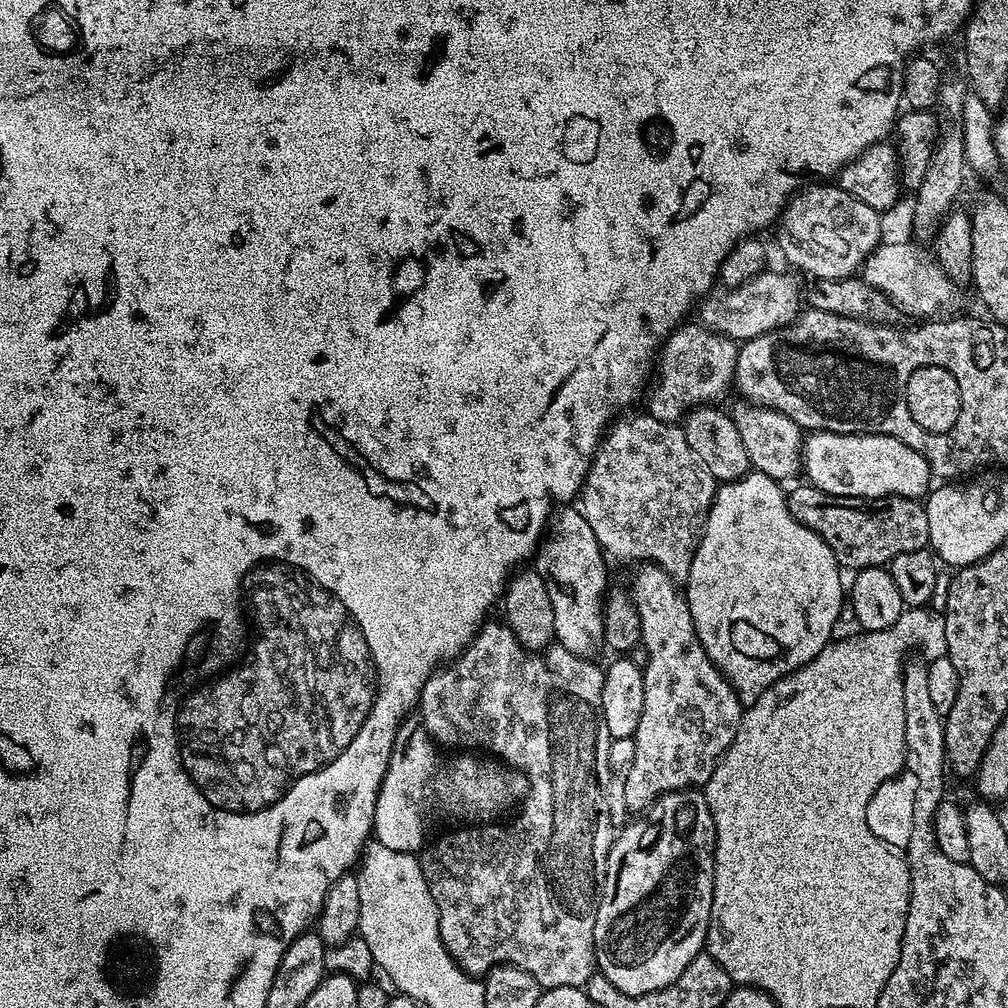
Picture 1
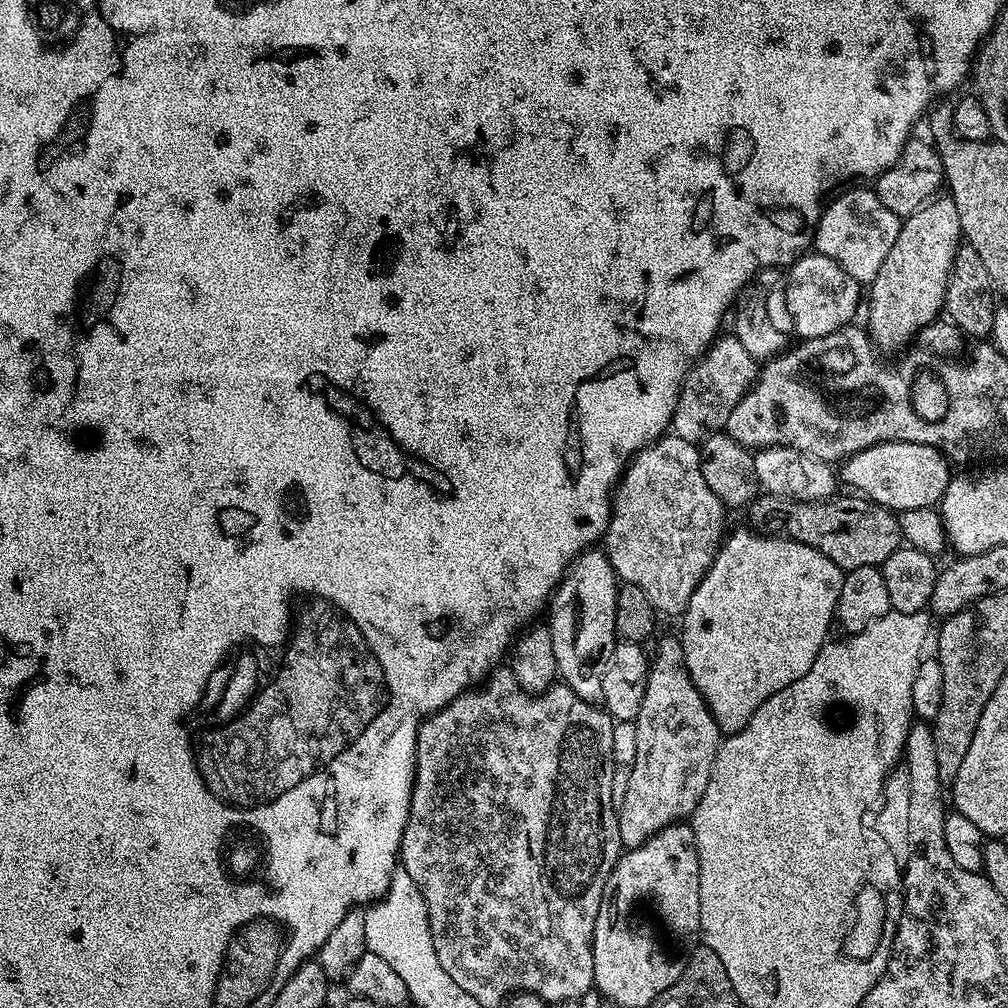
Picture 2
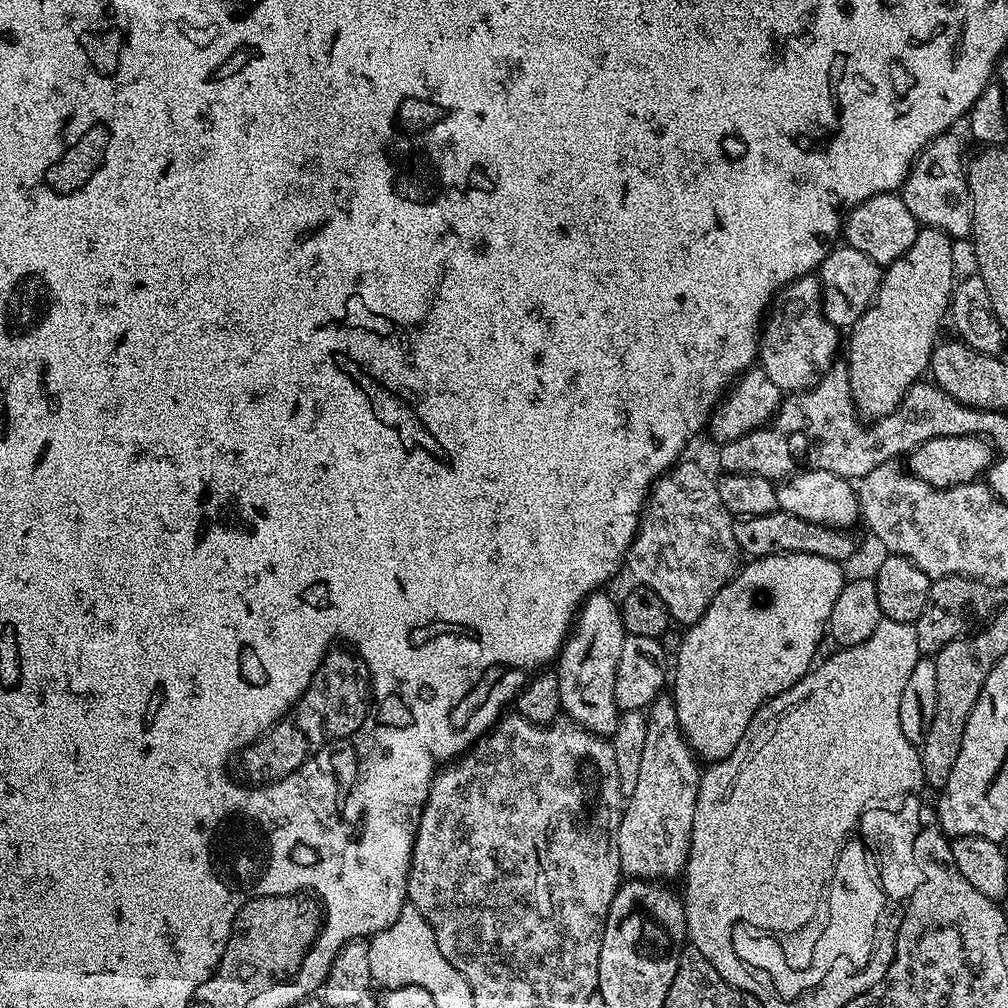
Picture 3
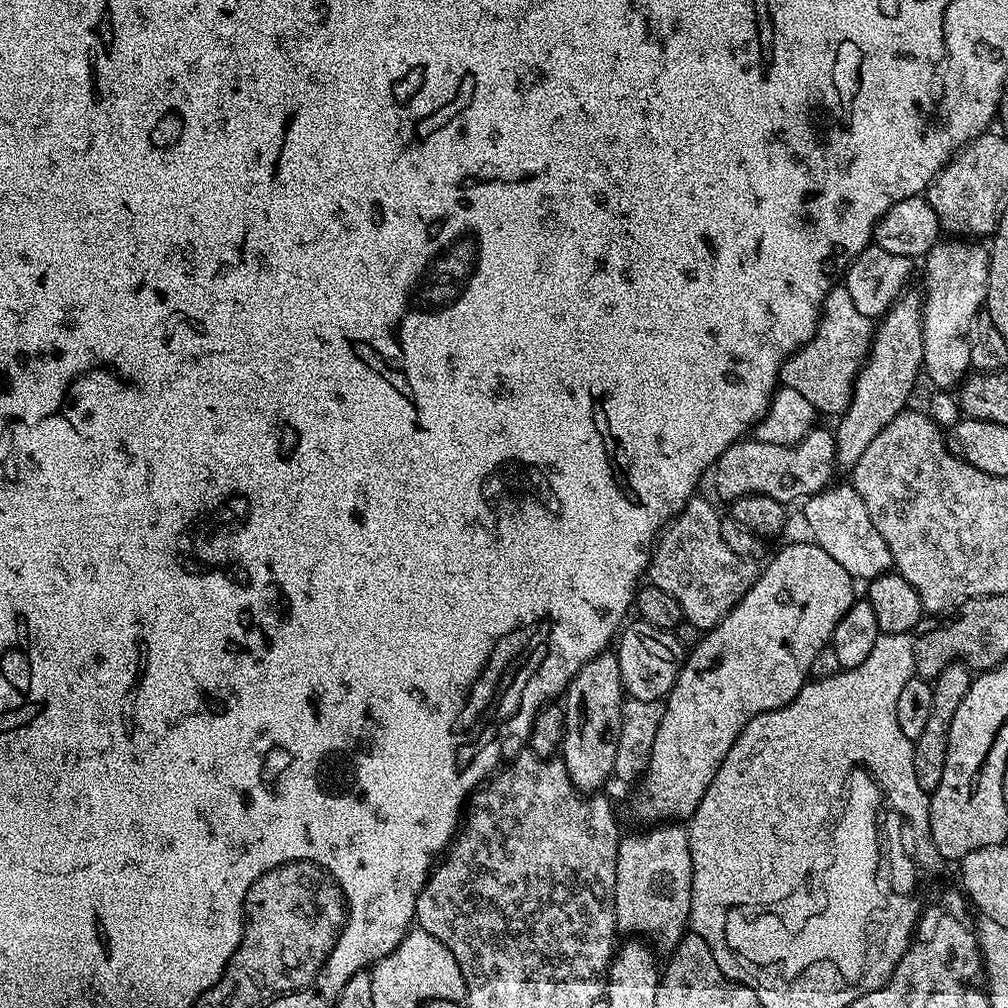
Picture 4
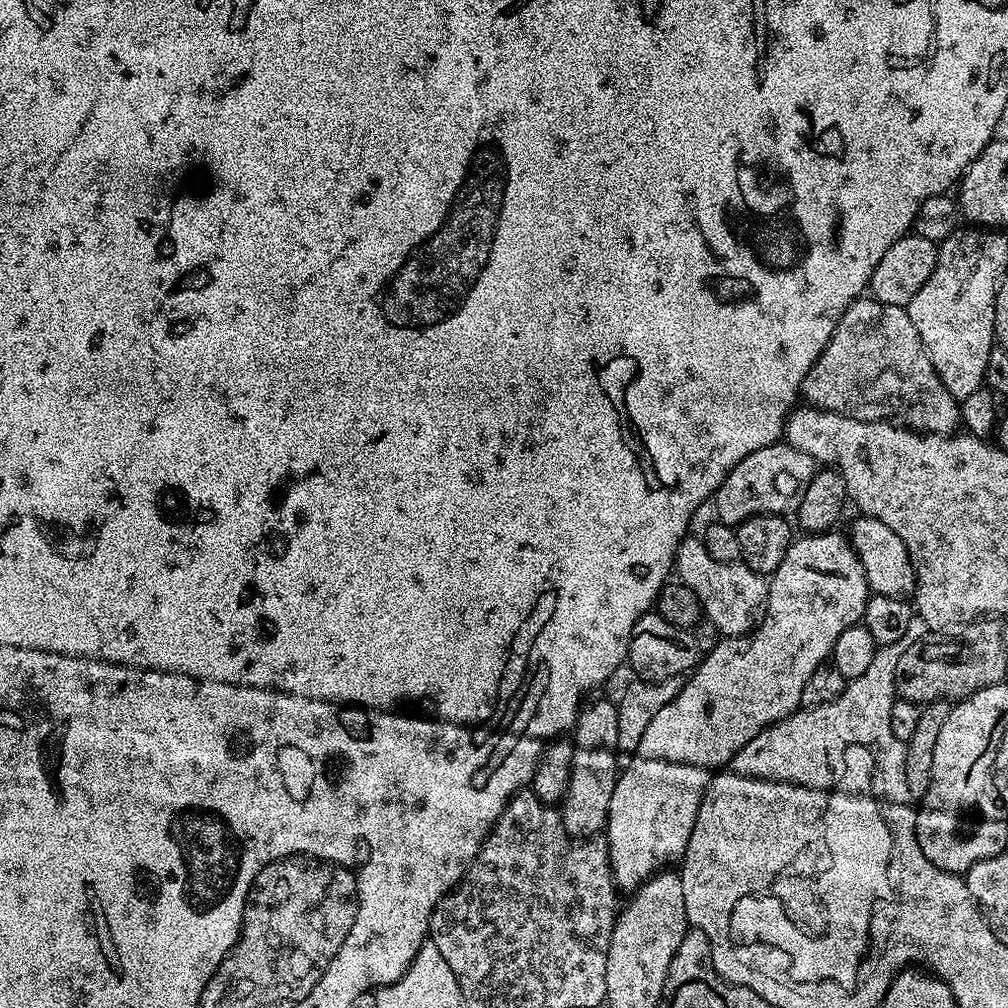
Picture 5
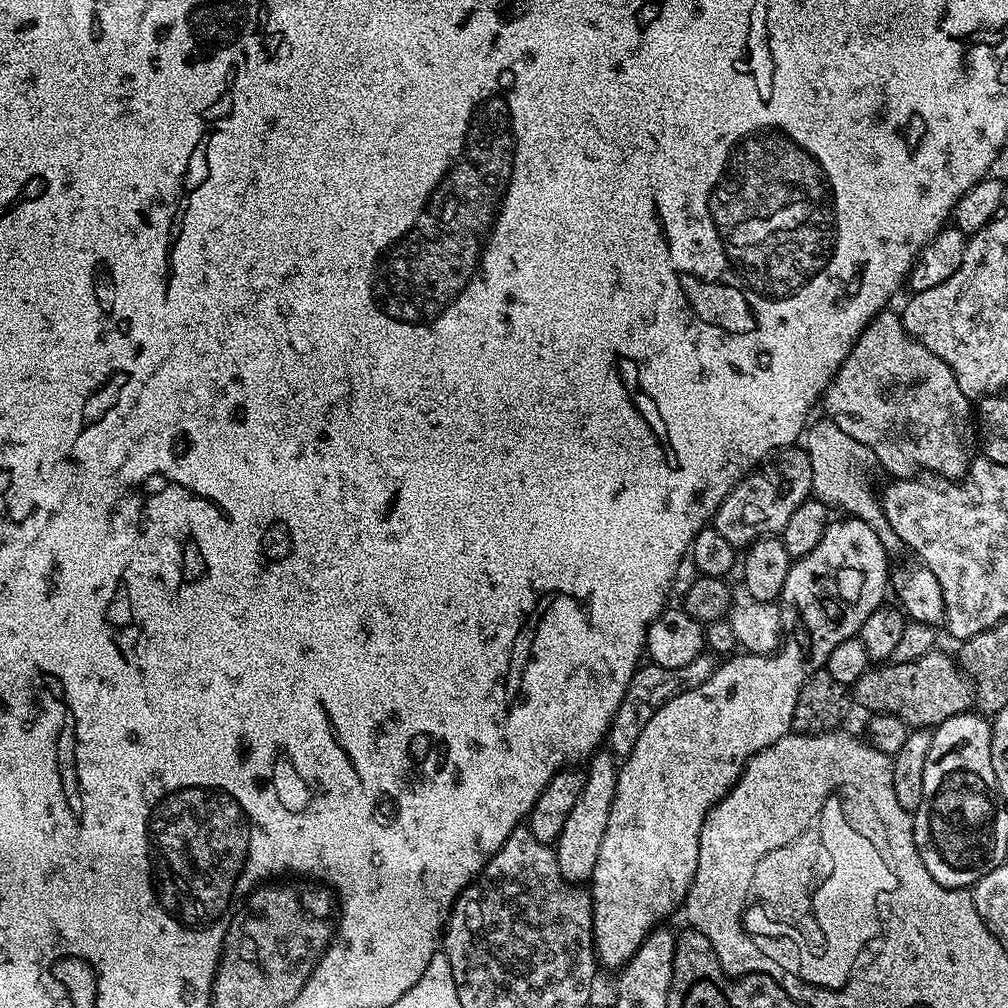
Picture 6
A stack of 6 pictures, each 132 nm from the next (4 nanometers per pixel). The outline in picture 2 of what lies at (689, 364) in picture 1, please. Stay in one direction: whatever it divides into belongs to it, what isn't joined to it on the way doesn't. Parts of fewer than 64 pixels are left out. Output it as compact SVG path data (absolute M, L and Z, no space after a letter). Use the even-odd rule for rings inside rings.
M734 334L721 335L709 344L703 356L689 368L680 385L678 402L674 406L671 431L686 442L699 445L711 432L723 429L730 418L730 410L738 406L748 389L756 383L758 361L746 354L746 346Z

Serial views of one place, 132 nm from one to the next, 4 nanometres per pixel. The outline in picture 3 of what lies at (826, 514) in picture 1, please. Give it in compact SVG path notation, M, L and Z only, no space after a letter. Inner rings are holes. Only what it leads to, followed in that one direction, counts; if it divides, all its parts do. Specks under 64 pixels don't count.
M779 510L737 519L732 529L741 553L748 558L778 554L818 554L818 558L845 562L844 560L850 559L856 552L856 540L851 531L810 522L806 518L798 518L794 514Z

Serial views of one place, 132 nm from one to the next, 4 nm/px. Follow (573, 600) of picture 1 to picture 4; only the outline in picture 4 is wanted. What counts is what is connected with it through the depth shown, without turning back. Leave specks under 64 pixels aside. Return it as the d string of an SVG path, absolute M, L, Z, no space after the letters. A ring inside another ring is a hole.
M615 651L601 652L568 684L563 697L564 743L562 759L572 785L581 794L596 794L614 776L614 758L618 754L618 734L620 733L620 708L626 699L624 684L620 680L618 658Z

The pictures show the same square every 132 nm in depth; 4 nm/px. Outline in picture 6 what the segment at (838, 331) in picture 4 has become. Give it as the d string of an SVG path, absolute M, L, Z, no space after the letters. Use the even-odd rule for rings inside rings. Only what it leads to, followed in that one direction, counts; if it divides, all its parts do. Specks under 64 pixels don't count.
M885 310L873 318L867 326L862 330L862 334L854 342L854 346L850 350L848 357L842 362L842 366L838 370L838 374L828 384L822 397L822 408L824 404L823 415L827 419L834 422L834 426L838 426L838 430L842 430L846 434L850 434L850 438L854 438L863 448L867 448L869 453L889 472L892 478L912 478L917 475L916 472L921 468L921 473L931 474L936 478L943 478L948 482L956 482L963 477L968 471L969 464L973 463L974 456L972 450L977 447L977 426L974 423L974 404L969 400L966 394L962 394L962 390L956 381L956 375L950 370L950 366L946 366L946 362L942 362L942 358L938 358L938 354L930 354L930 350L926 350L926 346L922 346L909 332L904 328L903 319L899 315L896 316L892 310Z

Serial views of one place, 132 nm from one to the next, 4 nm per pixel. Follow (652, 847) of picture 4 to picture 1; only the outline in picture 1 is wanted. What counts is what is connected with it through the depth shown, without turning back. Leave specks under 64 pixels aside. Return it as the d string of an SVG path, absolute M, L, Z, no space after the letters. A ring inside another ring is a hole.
M651 562L637 568L640 569L632 580L630 591L640 619L640 643L644 644L649 661L644 668L646 702L642 702L642 718L638 718L634 737L634 766L630 766L630 774L626 774L624 793L629 813L643 814L667 792L696 790L708 783L716 764L732 744L740 725L742 705L736 692L728 685L728 679L706 654L694 630L694 618L690 618L688 597L681 589L680 592L676 589L679 588L677 581Z

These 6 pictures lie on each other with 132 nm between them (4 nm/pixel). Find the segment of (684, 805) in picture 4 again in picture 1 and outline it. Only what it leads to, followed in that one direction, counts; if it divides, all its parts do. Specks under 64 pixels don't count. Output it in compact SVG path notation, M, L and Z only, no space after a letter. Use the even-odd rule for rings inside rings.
M755 470L749 471L741 480L729 480L721 483L716 489L716 497L712 500L712 509L704 523L704 530L700 538L700 545L696 548L694 562L690 566L690 574L686 581L686 595L690 606L690 618L694 618L694 630L706 650L706 654L714 662L714 666L728 679L728 685L736 692L741 705L747 706L755 702L767 688L774 686L783 676L797 672L805 662L813 660L817 654L825 648L833 639L832 631L840 620L840 611L846 608L846 584L840 581L842 569L834 550L826 546L826 542L814 530L802 526L790 514L788 509L788 497L785 489L777 481L772 480L766 474Z

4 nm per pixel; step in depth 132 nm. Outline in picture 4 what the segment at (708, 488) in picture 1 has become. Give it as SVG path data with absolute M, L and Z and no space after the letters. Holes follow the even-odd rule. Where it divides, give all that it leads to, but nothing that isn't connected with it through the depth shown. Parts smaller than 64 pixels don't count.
M700 499L688 500L682 511L664 525L652 549L646 576L647 579L652 579L649 580L651 587L666 590L670 598L678 601L685 620L701 630L707 630L714 627L750 590L758 575L758 564L756 560L738 558L738 554L734 554L734 550L730 550L730 546L722 542L721 513L716 513L716 508L710 501Z

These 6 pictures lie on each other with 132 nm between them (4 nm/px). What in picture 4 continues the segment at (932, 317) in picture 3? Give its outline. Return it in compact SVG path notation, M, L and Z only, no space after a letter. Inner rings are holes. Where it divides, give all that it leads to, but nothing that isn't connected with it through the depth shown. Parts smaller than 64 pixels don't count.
M912 290L905 291L900 299L892 303L891 308L879 317L872 334L872 351L869 352L867 360L860 365L860 373L852 387L852 401L850 406L835 421L834 435L836 438L836 468L839 471L851 473L856 465L860 463L866 446L874 442L878 430L886 427L893 418L909 407L908 399L916 388L916 379L921 379L924 367L924 343L922 342L922 330L924 329L924 314L922 311L922 300Z

